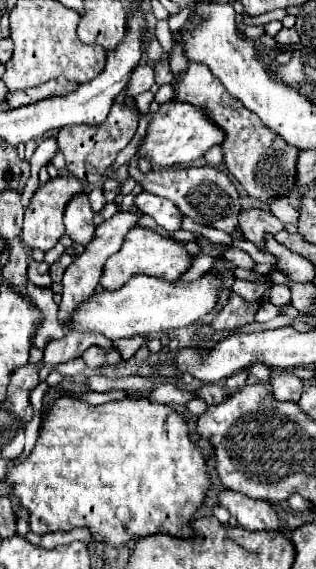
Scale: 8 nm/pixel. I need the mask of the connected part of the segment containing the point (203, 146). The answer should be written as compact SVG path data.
M171 101L163 103L151 123L149 123L149 133L145 143L139 147L141 157L149 157L153 165L159 167L171 167L171 165L189 165L203 157L211 147L221 145L225 139L225 133L219 125L215 125L203 107L191 105L191 103L181 103L181 101Z

